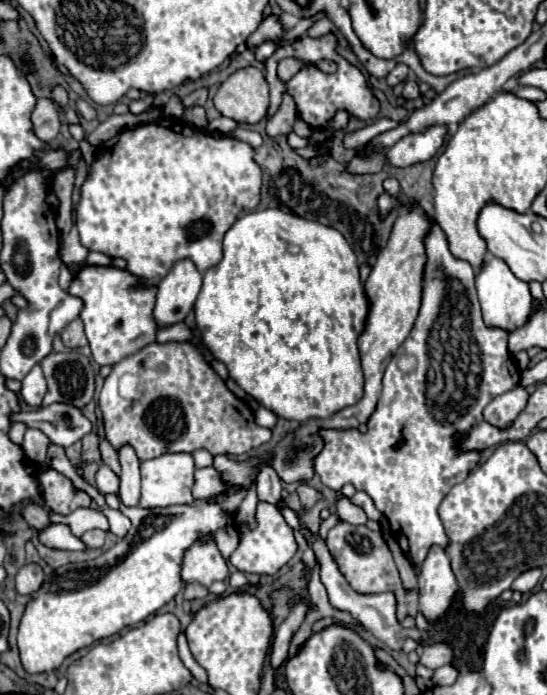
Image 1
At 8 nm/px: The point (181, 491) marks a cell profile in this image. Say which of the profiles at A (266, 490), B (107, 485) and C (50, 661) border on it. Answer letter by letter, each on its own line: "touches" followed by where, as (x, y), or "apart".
A: apart
B: apart
C: touches (166, 505)

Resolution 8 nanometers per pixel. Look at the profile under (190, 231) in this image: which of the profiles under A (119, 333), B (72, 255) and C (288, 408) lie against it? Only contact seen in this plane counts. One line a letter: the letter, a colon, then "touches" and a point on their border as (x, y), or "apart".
A: touches (132, 274)
B: touches (79, 237)
C: touches (223, 238)

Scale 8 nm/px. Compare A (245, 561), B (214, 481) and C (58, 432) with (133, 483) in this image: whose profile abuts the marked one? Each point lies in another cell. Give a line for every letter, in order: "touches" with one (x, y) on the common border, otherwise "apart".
A: apart
B: apart
C: apart

